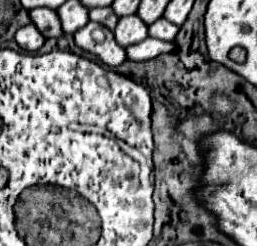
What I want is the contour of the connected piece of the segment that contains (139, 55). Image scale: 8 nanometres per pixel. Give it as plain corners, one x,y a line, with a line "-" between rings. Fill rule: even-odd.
146,37
142,43
130,45
126,49
126,59
128,61
148,61
148,59
154,59
154,57
158,57
162,53
170,53
170,51
174,51
174,43

